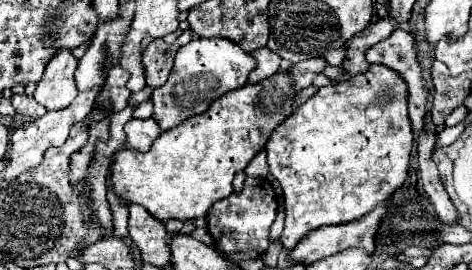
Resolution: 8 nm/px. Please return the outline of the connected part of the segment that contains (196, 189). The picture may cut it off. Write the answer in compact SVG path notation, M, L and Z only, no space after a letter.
M275 73L273 77L257 83L245 85L245 89L237 89L237 93L227 93L221 101L213 101L213 109L205 113L205 117L191 117L185 125L177 125L177 129L169 129L169 133L161 133L159 139L151 145L149 151L141 153L135 149L123 149L115 155L113 165L109 169L111 185L115 195L125 203L143 205L155 219L169 221L169 219L195 219L203 217L207 209L233 193L233 177L237 171L245 169L249 161L265 147L271 131L293 113L293 95L297 91L285 81L283 73Z

